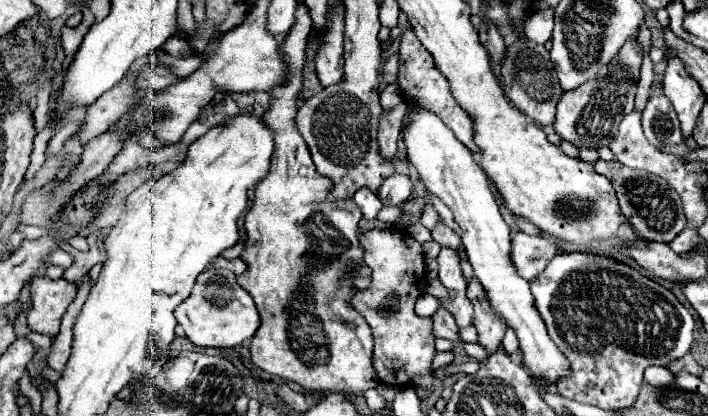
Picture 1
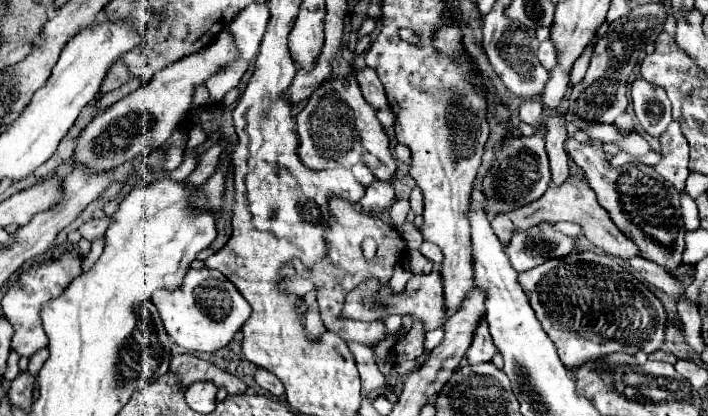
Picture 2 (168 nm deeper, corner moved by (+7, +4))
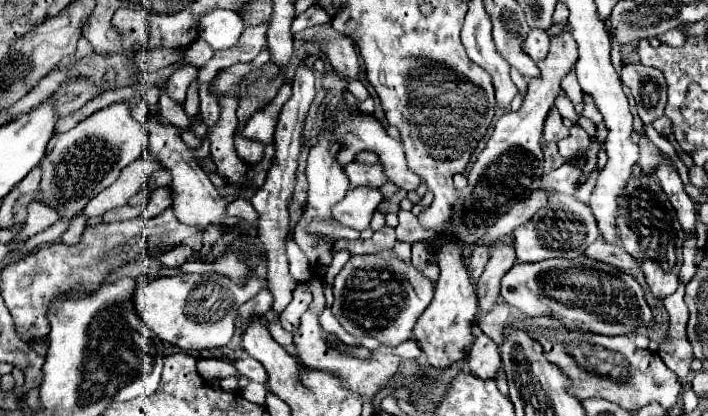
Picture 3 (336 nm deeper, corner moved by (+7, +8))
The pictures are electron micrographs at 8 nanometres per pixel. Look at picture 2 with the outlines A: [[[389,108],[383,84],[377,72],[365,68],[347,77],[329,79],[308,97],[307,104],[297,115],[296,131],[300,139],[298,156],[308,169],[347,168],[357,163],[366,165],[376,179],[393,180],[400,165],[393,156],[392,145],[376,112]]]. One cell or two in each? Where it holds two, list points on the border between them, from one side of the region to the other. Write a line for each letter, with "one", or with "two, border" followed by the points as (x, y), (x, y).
A: two, border (355, 73), (355, 78), (364, 100), (376, 111)

